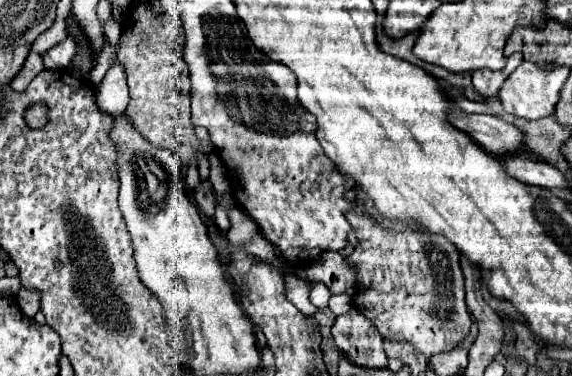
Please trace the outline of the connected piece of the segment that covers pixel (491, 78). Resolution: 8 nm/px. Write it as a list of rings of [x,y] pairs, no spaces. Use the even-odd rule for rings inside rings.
[[[514,53],[514,55],[508,57],[506,67],[500,69],[500,71],[474,71],[472,73],[474,89],[482,97],[496,97],[498,95],[498,87],[502,87],[502,83],[512,75],[514,67],[518,67],[518,63],[522,63],[522,61],[524,61],[522,53]]]

